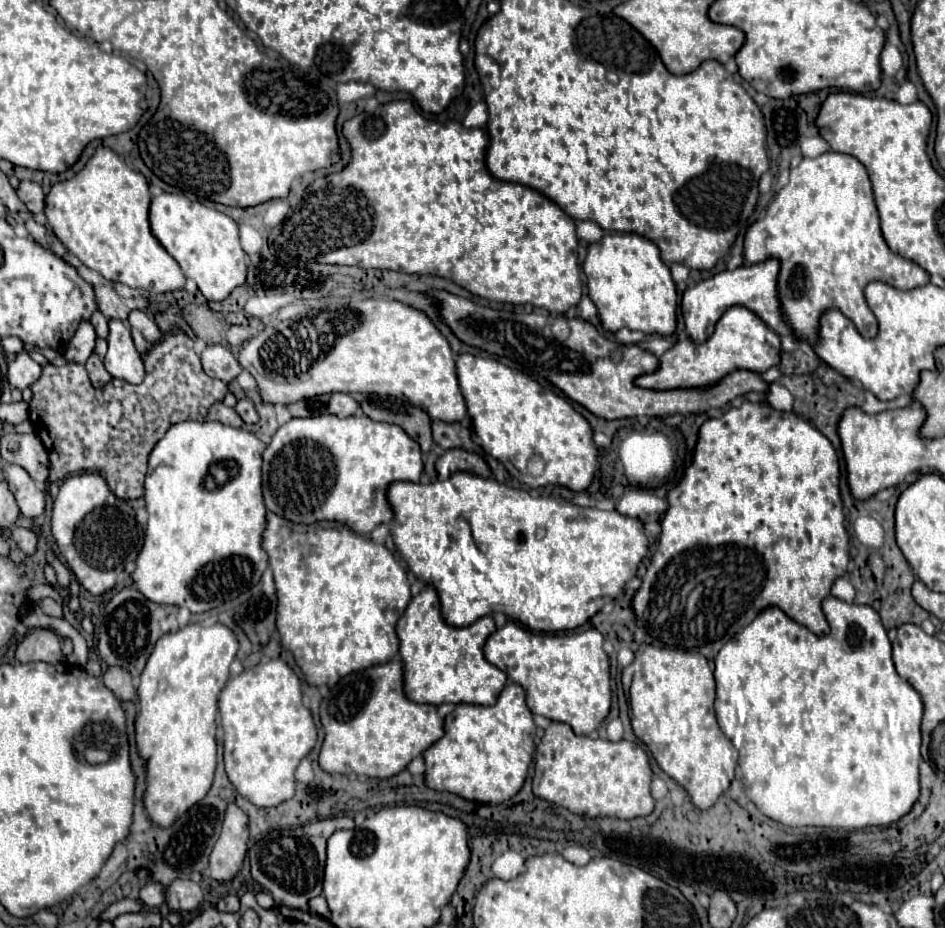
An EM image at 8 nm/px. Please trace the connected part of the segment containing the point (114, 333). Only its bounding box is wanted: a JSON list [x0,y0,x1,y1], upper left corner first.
[104,319,144,383]

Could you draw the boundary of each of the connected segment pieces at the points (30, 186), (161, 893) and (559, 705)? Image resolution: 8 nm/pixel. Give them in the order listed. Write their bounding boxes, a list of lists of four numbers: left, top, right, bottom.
[[18,181,46,215],[140,883,166,907],[486,623,612,735]]

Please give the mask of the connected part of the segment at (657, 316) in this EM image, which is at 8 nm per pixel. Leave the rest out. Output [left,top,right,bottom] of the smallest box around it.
[584,233,676,335]

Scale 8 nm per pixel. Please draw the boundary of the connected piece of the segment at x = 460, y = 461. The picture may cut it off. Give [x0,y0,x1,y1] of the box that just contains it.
[436,449,492,479]

